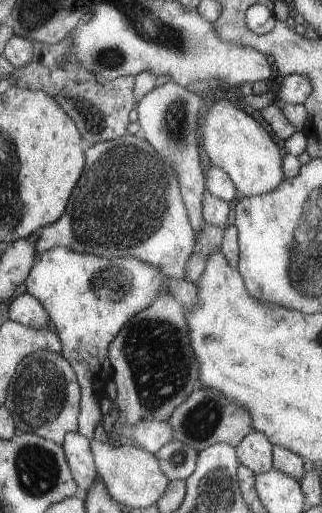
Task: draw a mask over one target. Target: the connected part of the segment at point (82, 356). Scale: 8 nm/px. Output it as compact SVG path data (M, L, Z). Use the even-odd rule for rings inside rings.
M55 246L43 252L31 266L28 278L24 281L26 292L30 293L45 308L48 321L55 327L61 356L69 363L75 373L79 386L79 409L77 413L77 432L91 440L93 429L101 419L99 393L103 393L103 385L109 381L111 365L109 365L109 345L114 337L125 327L127 321L137 312L149 307L159 294L165 294L164 281L168 277L154 265L134 257L100 258L91 254L72 252L63 246Z

